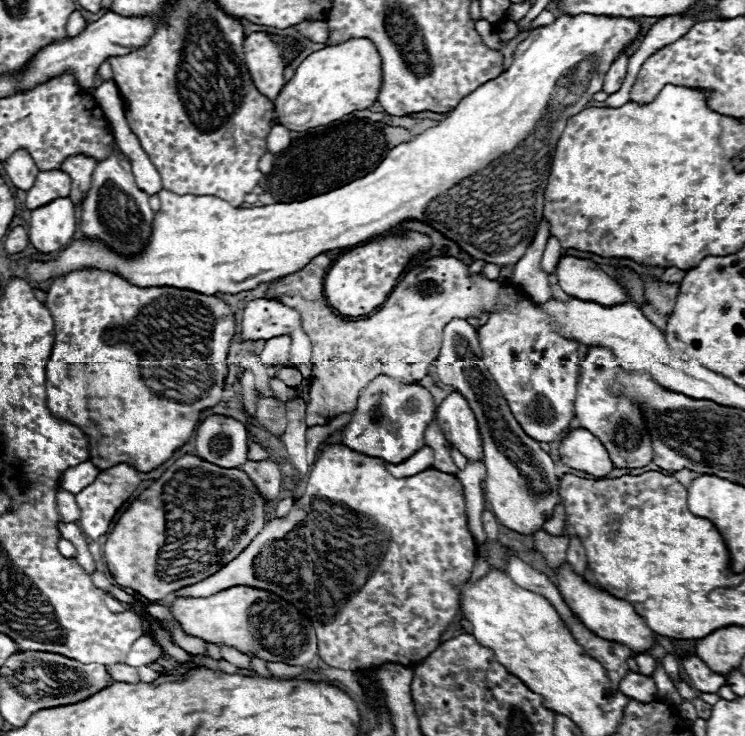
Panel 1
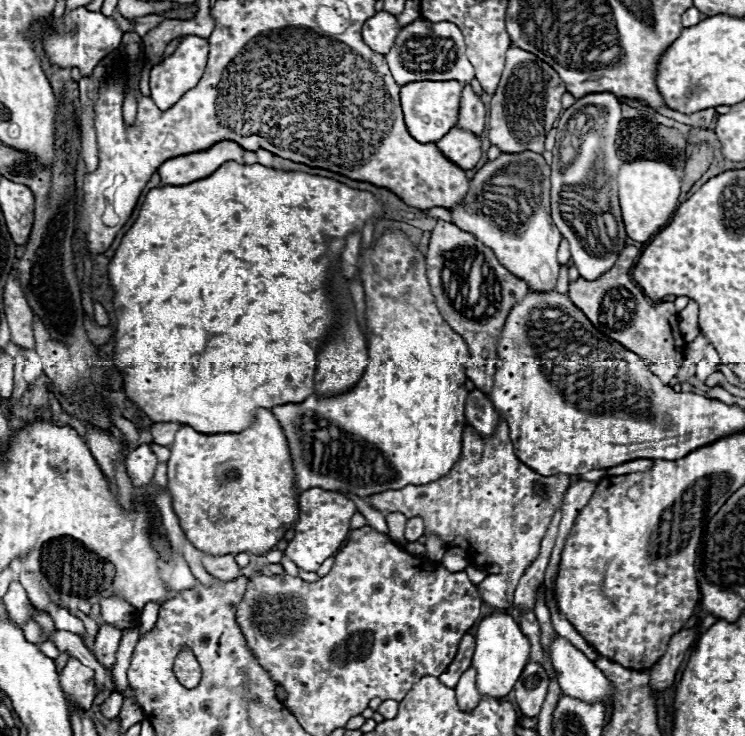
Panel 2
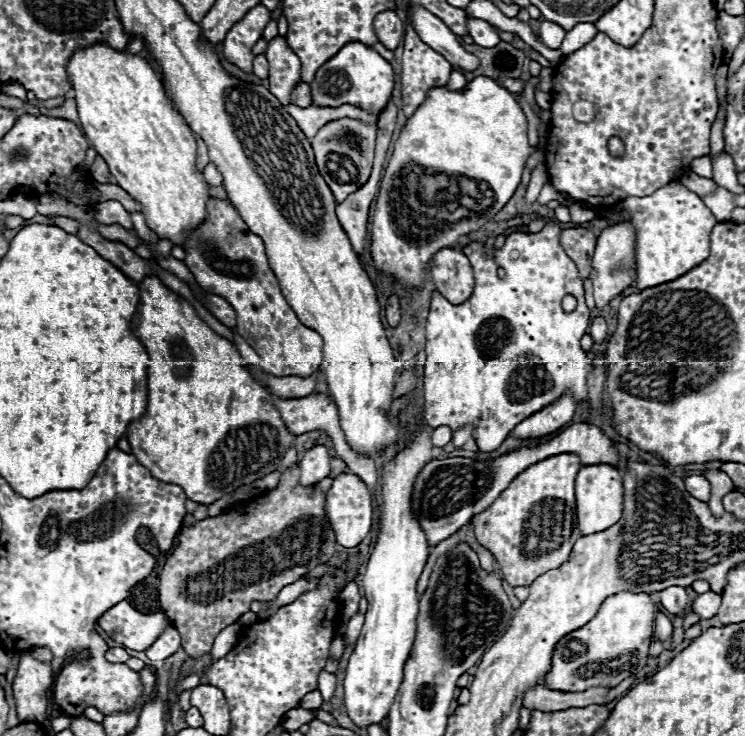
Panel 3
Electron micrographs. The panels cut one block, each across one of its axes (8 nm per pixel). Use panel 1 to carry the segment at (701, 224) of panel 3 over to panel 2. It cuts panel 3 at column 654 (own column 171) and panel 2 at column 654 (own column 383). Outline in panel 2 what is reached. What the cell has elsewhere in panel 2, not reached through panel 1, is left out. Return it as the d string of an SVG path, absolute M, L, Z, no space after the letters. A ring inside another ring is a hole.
M634 160L624 164L618 174L618 196L626 234L636 242L646 242L658 234L679 204L683 168L668 166L662 160Z

